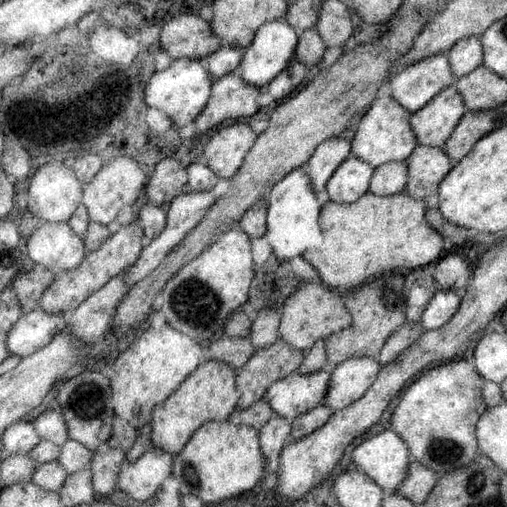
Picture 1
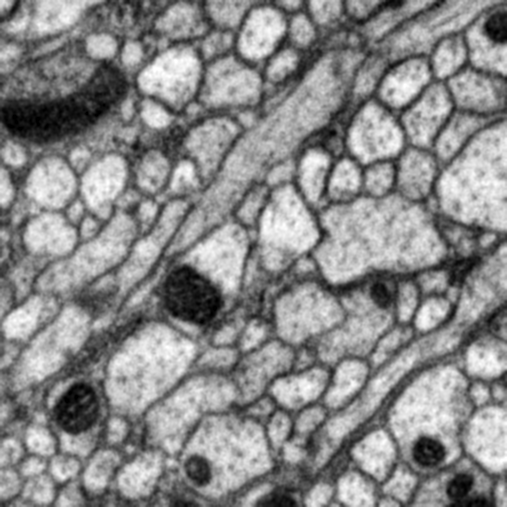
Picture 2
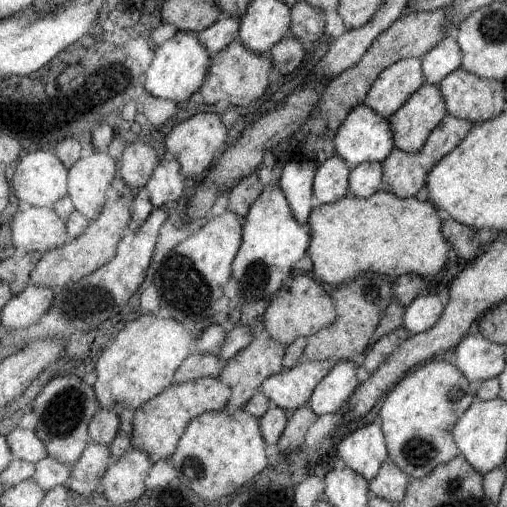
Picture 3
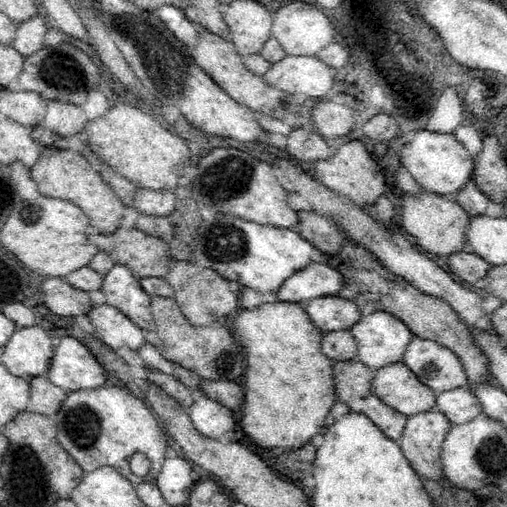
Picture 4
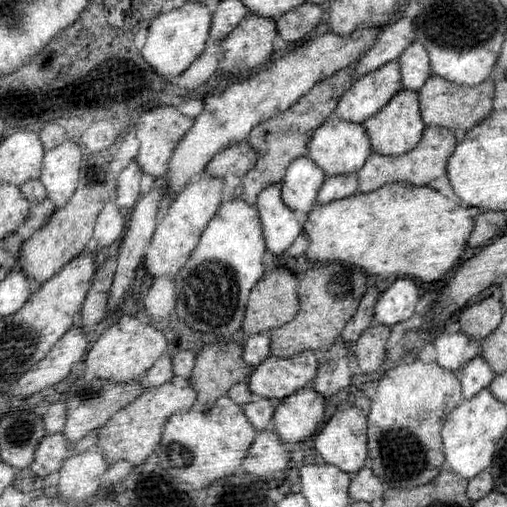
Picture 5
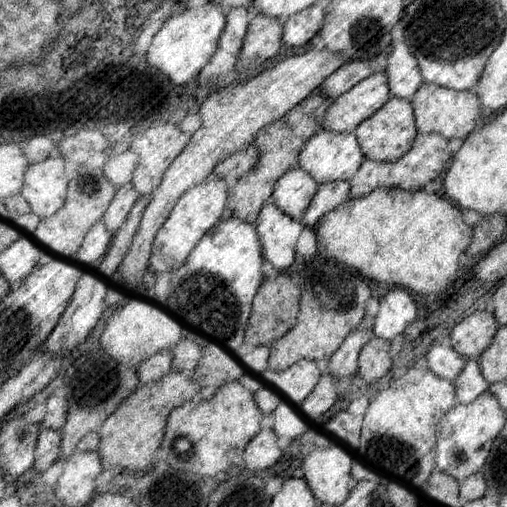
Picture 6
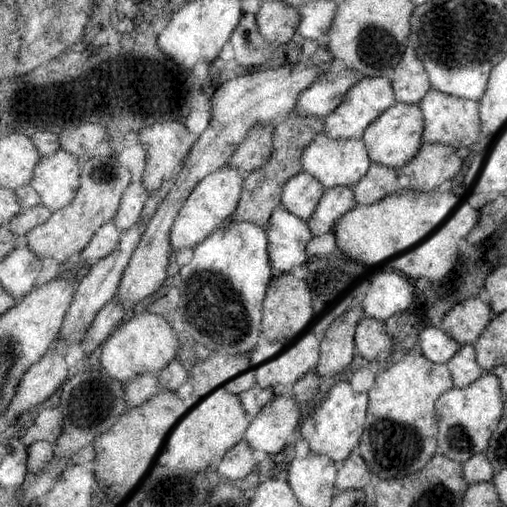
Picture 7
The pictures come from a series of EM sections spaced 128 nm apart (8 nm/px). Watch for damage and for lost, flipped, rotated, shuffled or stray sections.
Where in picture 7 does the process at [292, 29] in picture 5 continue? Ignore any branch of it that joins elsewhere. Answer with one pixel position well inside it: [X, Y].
[316, 19]

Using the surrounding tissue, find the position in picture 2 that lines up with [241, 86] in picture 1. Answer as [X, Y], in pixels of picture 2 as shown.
[232, 79]

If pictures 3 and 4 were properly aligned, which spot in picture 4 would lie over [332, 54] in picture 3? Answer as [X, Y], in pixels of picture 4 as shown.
[468, 307]

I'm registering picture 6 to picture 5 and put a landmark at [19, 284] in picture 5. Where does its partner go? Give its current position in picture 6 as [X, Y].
[29, 259]

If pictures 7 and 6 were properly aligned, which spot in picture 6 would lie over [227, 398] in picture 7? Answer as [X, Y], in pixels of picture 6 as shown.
[242, 393]

